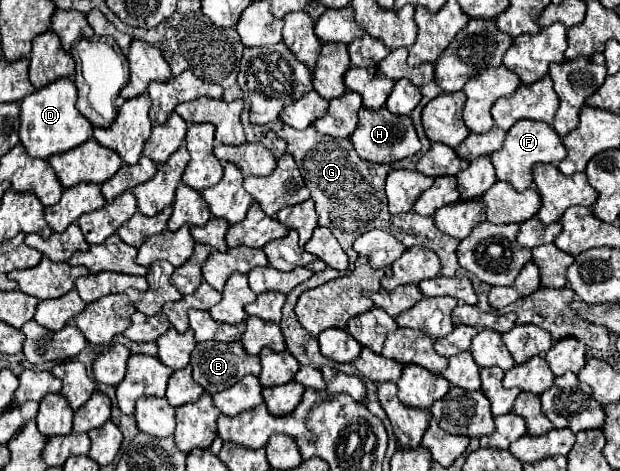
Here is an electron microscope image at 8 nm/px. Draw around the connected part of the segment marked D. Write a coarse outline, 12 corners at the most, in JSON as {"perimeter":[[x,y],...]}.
{"perimeter":[[73,78],[21,100],[21,144],[49,158],[93,138]]}

